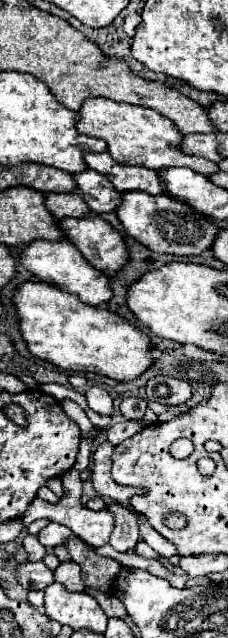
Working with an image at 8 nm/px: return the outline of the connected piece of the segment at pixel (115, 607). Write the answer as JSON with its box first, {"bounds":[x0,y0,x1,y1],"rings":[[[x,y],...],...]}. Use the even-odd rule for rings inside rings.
{"bounds":[84,588,128,618],"rings":[[[86,588],[84,592],[88,592],[90,596],[94,596],[94,598],[98,600],[98,604],[102,606],[102,610],[104,610],[104,614],[106,614],[108,618],[110,618],[110,616],[118,616],[118,618],[128,616],[124,604],[122,604],[114,594],[110,594],[110,592],[98,592],[98,590],[94,590],[94,588]]]}

